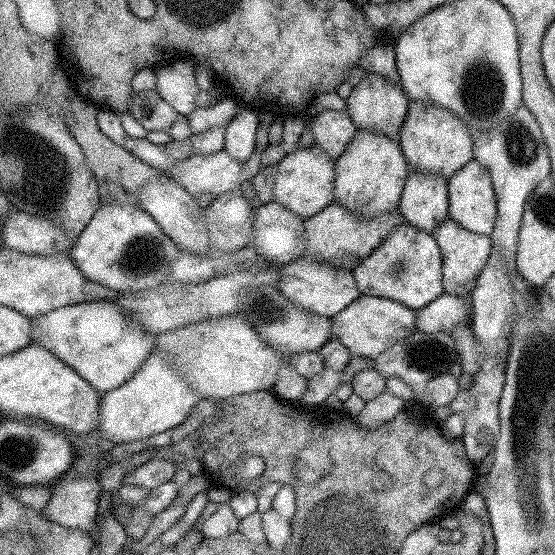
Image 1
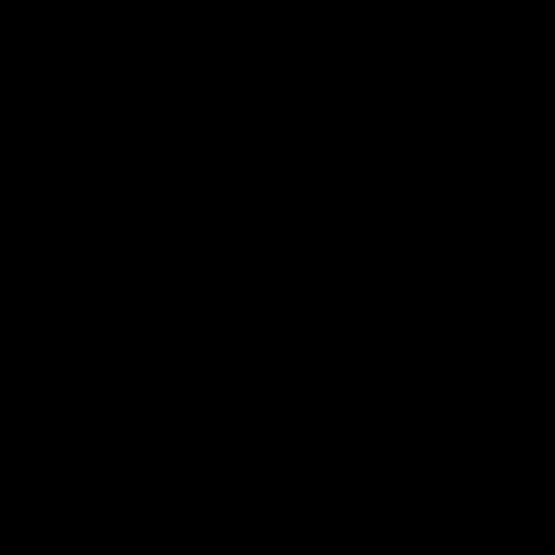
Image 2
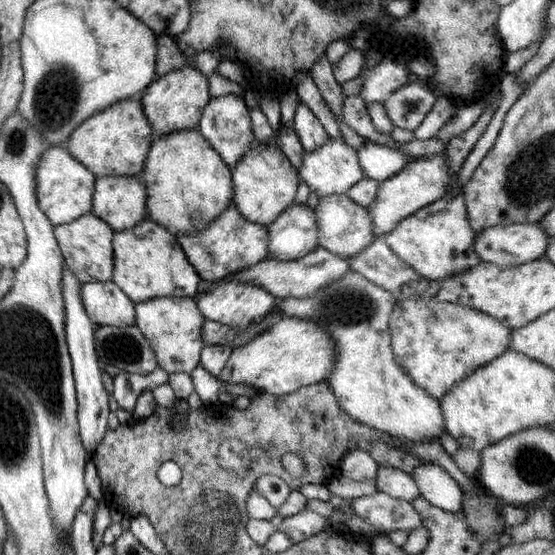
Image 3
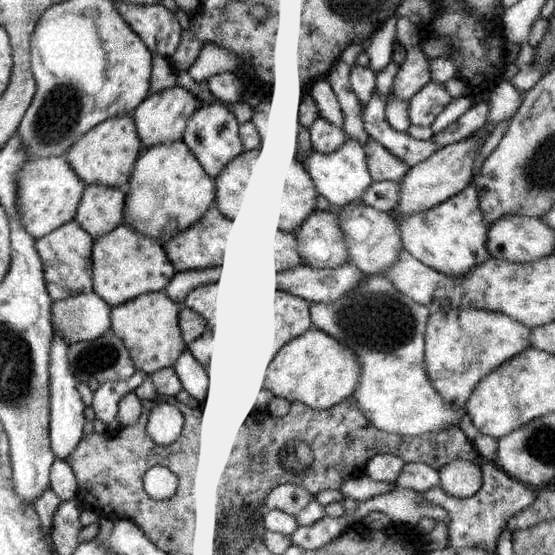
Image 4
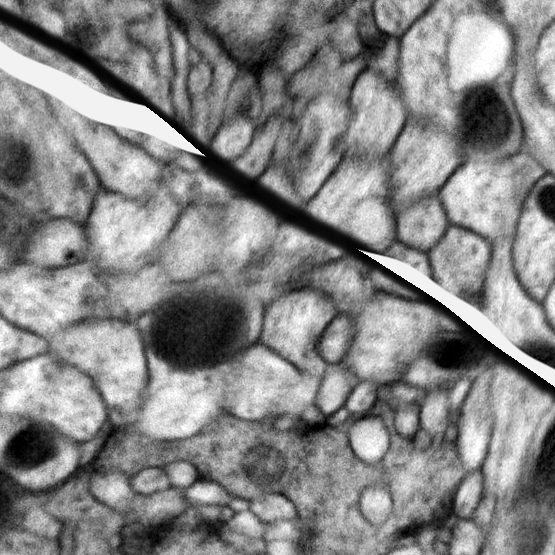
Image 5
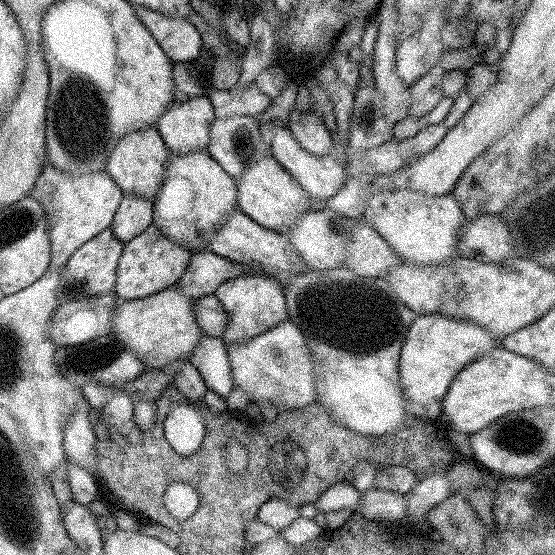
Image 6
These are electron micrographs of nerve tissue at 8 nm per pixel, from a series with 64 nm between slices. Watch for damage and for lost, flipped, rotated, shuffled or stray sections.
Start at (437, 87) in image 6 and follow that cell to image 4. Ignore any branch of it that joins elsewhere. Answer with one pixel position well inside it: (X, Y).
(422, 109)

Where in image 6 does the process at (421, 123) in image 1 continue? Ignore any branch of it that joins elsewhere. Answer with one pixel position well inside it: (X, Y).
(139, 162)

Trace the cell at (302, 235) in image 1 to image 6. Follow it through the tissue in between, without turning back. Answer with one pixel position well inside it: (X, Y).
(318, 241)

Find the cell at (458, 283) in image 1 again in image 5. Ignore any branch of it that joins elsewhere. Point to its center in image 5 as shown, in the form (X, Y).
(460, 266)

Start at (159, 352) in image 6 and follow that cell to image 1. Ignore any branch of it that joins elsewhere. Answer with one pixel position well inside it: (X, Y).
(371, 325)

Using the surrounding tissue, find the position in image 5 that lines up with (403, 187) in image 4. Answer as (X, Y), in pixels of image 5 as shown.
(170, 179)

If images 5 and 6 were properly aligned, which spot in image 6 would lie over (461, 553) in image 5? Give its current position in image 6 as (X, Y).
(87, 537)

